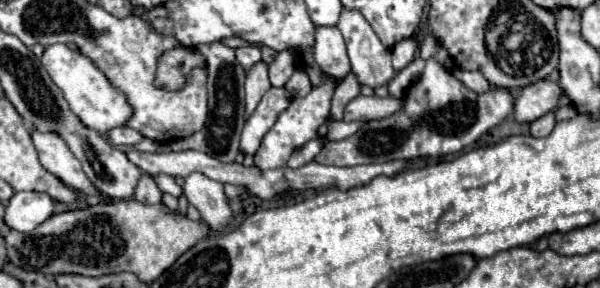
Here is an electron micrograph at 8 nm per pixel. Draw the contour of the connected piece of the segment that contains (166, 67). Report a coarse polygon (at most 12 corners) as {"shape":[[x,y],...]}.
{"shape":[[174,48],[158,62],[156,84],[184,86],[186,74],[204,56],[196,48]]}

